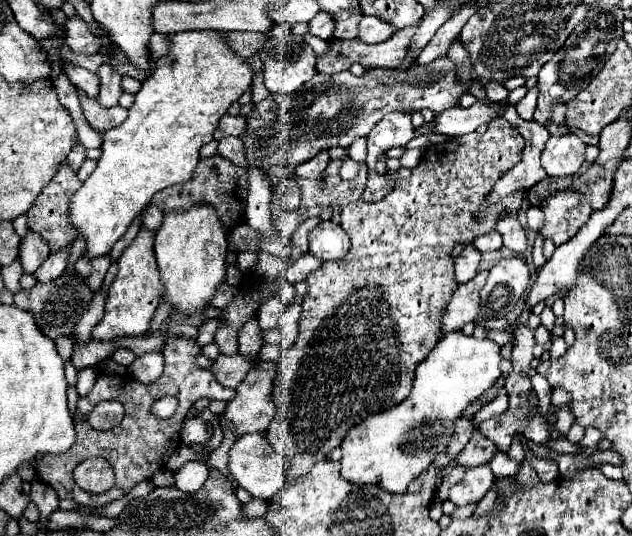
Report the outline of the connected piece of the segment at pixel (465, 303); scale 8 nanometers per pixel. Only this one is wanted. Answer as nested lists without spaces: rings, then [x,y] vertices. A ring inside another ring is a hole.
[[[479,271],[469,283],[463,283],[453,293],[443,315],[443,333],[455,331],[465,323],[471,323],[479,315],[479,291],[487,281],[489,271]]]

